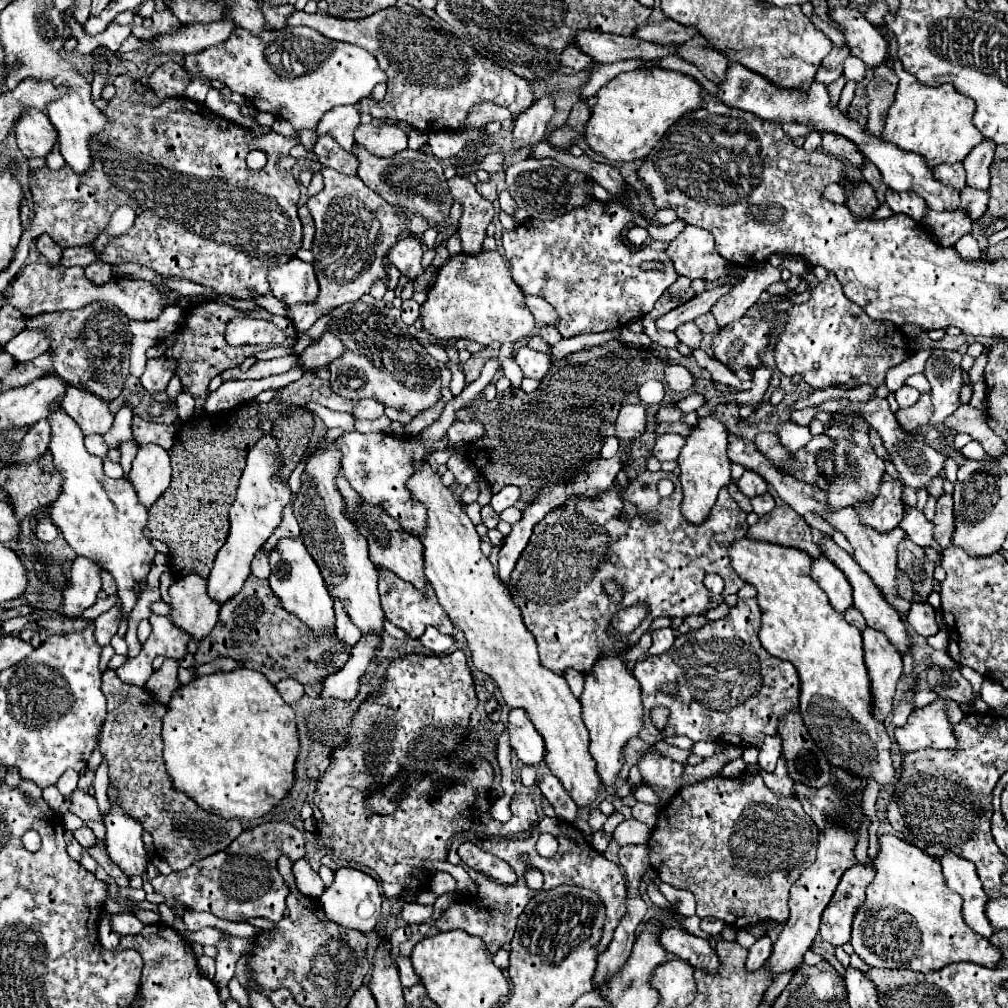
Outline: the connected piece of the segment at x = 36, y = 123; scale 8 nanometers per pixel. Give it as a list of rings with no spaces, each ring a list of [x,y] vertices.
[[[29,110],[15,124],[17,144],[25,158],[47,158],[53,146],[59,142],[59,132],[39,110]]]

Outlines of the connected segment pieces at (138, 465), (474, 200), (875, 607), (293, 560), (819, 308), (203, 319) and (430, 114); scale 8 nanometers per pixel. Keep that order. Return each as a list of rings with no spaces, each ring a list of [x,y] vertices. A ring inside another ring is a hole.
[[[157,444],[141,446],[133,460],[129,480],[135,486],[141,504],[149,508],[169,488],[171,482],[169,452]]]
[[[451,178],[449,180],[451,196],[459,200],[465,208],[459,220],[459,236],[463,242],[463,252],[479,254],[483,250],[485,230],[495,216],[495,208],[489,200],[485,200],[477,190],[475,184],[467,178]]]
[[[823,536],[823,538],[821,538],[819,548],[821,548],[821,554],[827,556],[827,558],[847,576],[849,584],[853,586],[853,600],[855,600],[853,604],[855,604],[855,608],[859,608],[859,612],[861,612],[863,618],[867,620],[867,626],[881,630],[881,632],[895,644],[895,648],[897,648],[901,654],[905,654],[905,652],[909,650],[909,640],[907,640],[907,632],[905,632],[905,626],[903,626],[903,622],[901,622],[901,616],[887,604],[887,600],[883,600],[883,594],[879,592],[879,588],[875,588],[875,584],[871,584],[871,578],[859,568],[859,564],[855,562],[855,558],[853,558],[851,554],[847,554],[843,548],[839,548],[839,546],[835,544],[835,540],[829,538],[829,536]]]
[[[285,536],[281,538],[275,548],[269,552],[269,564],[271,564],[271,576],[269,584],[275,592],[275,596],[283,602],[283,608],[299,616],[315,634],[333,632],[335,628],[335,616],[333,616],[333,600],[327,590],[325,578],[317,566],[317,562],[307,552],[301,536]]]
[[[829,272],[826,280],[821,281],[817,288],[811,288],[811,298],[803,304],[795,304],[791,310],[787,310],[785,328],[781,330],[781,338],[775,348],[775,364],[785,376],[801,374],[807,384],[813,388],[827,388],[833,384],[847,384],[849,380],[857,380],[859,384],[871,384],[877,386],[885,380],[885,372],[903,362],[911,356],[911,348],[907,346],[907,340],[903,338],[901,330],[893,324],[879,324],[871,320],[855,302],[851,302],[836,276]],[[819,362],[819,368],[813,364]]]
[[[201,302],[187,310],[185,328],[177,334],[177,342],[167,350],[167,356],[179,358],[179,378],[183,384],[183,390],[189,392],[195,398],[195,410],[193,416],[205,414],[205,400],[209,398],[209,382],[213,380],[213,374],[221,374],[227,368],[239,366],[247,356],[253,356],[260,351],[265,351],[266,345],[231,346],[225,340],[225,328],[227,322],[239,315],[240,312],[220,302]]]
[[[391,6],[363,20],[339,20],[329,14],[293,12],[287,24],[309,26],[327,38],[349,42],[371,52],[377,58],[379,68],[389,76],[389,82],[381,102],[373,102],[371,98],[359,102],[361,112],[379,120],[389,118],[407,122],[417,132],[455,132],[457,128],[463,128],[469,110],[481,102],[505,106],[513,114],[523,112],[535,102],[535,92],[527,80],[477,54],[467,42],[459,40],[453,32],[441,28],[413,6]]]

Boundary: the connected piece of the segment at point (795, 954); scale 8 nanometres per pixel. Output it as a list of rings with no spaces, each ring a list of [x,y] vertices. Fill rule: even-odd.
[[[825,828],[819,834],[819,848],[817,848],[817,860],[807,868],[799,880],[791,888],[791,898],[789,898],[789,908],[791,916],[785,922],[777,942],[773,944],[773,954],[767,960],[767,968],[771,970],[771,982],[777,980],[777,976],[791,972],[803,964],[803,954],[811,948],[815,936],[819,934],[819,924],[821,924],[821,914],[825,906],[829,904],[839,878],[843,872],[855,864],[853,858],[853,848],[855,848],[855,836],[849,832],[843,832],[843,828]]]

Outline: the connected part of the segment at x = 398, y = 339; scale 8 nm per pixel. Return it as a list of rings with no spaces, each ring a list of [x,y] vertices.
[[[355,302],[349,310],[335,314],[327,330],[347,346],[345,354],[331,362],[331,388],[339,396],[353,402],[375,398],[385,408],[409,412],[413,418],[439,404],[441,376],[437,360],[417,344],[397,308],[371,308],[365,302]]]

